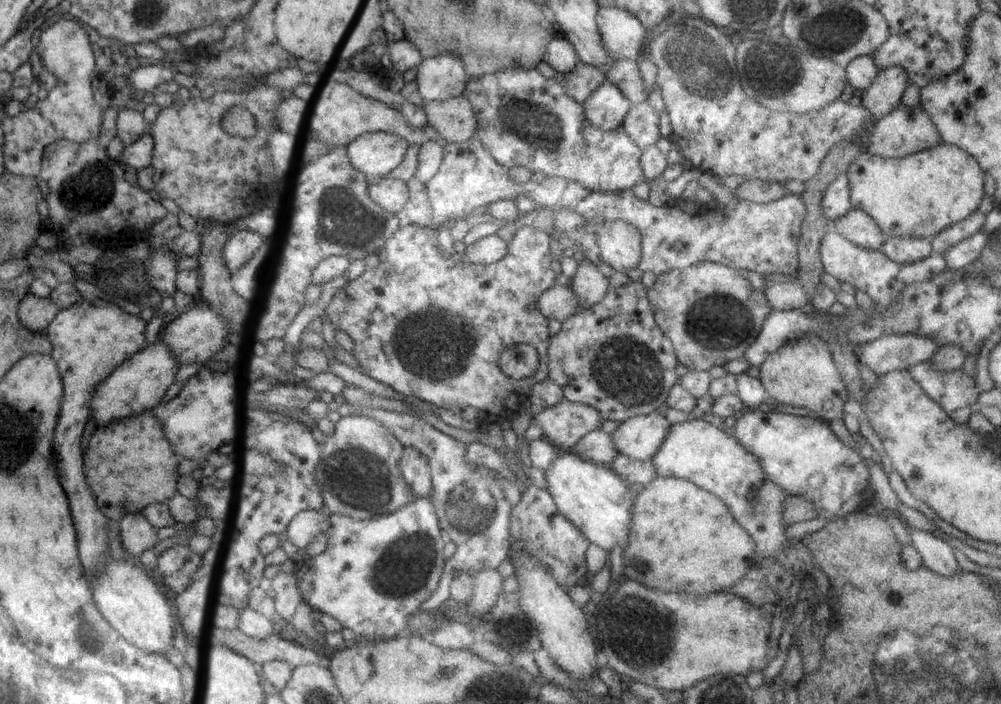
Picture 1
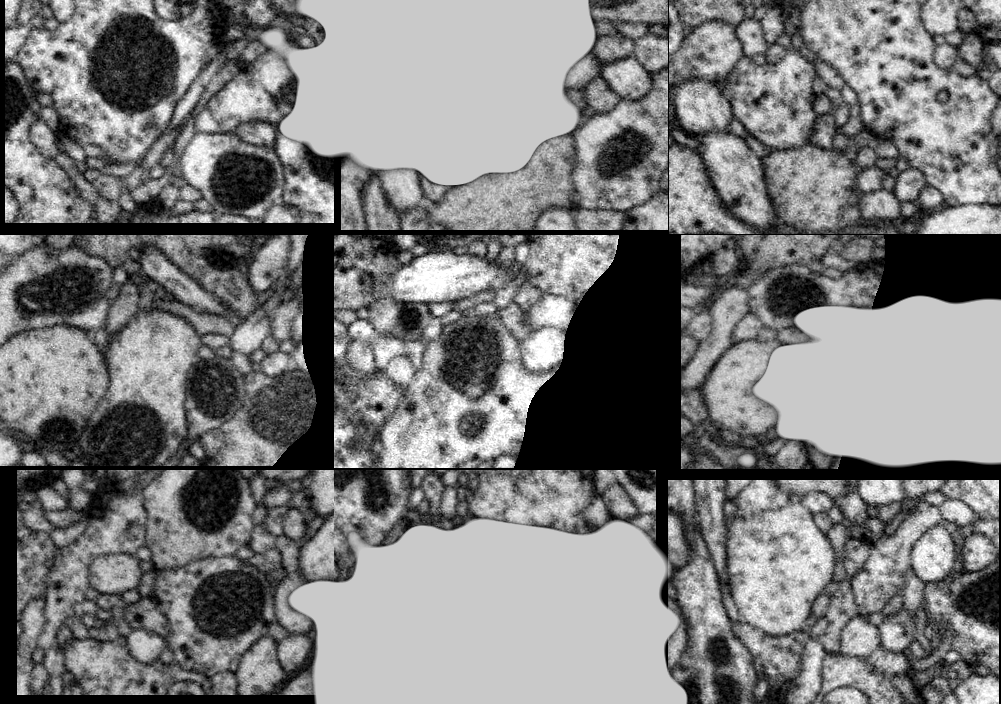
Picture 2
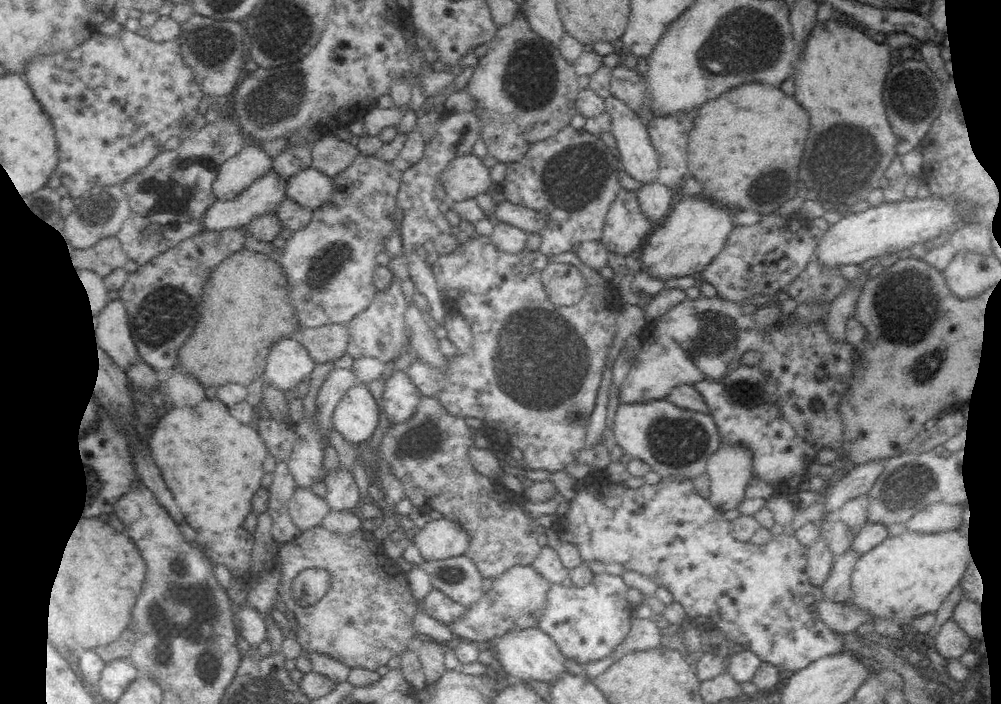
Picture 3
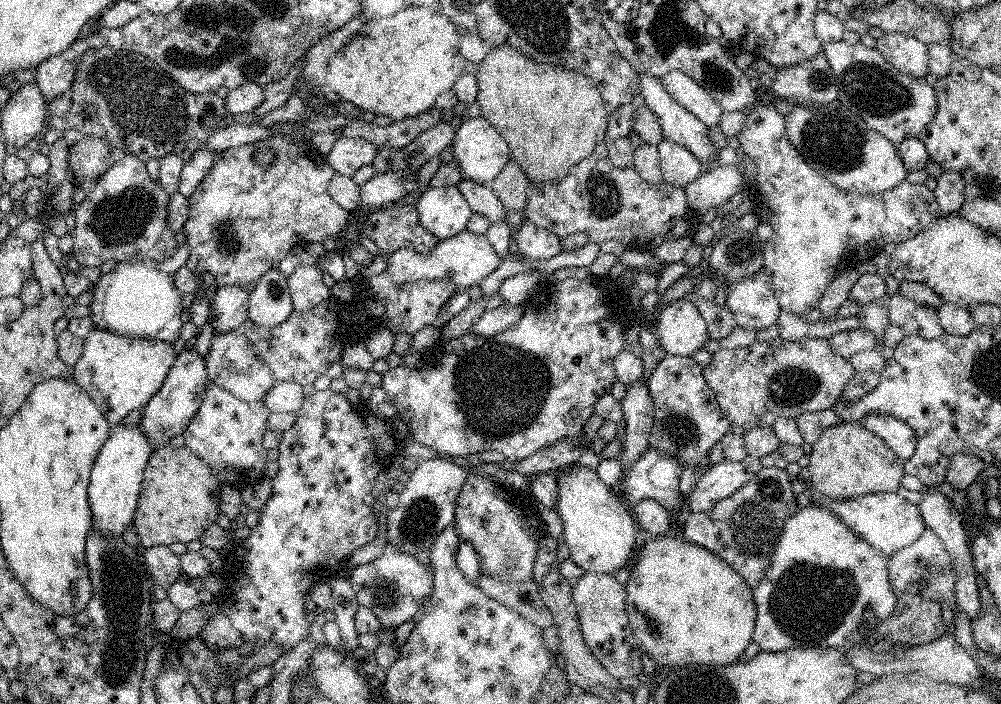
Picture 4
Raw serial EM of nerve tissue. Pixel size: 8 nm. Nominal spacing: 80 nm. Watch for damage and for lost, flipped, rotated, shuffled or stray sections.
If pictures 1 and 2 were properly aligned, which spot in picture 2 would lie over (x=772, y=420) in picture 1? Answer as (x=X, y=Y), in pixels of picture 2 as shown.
(x=318, y=485)

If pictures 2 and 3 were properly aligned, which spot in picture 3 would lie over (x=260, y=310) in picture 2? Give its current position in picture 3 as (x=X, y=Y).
(x=934, y=10)

